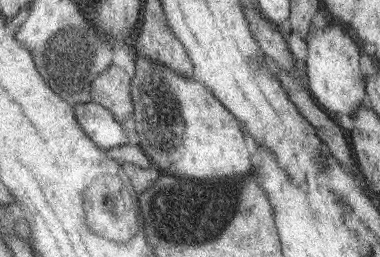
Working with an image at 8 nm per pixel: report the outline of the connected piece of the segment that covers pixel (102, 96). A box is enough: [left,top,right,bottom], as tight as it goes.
[92,64,136,124]

